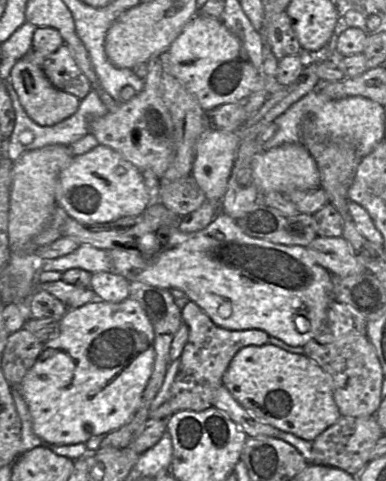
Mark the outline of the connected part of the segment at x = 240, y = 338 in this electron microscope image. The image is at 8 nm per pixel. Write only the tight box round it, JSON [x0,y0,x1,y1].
[168,301,269,412]

